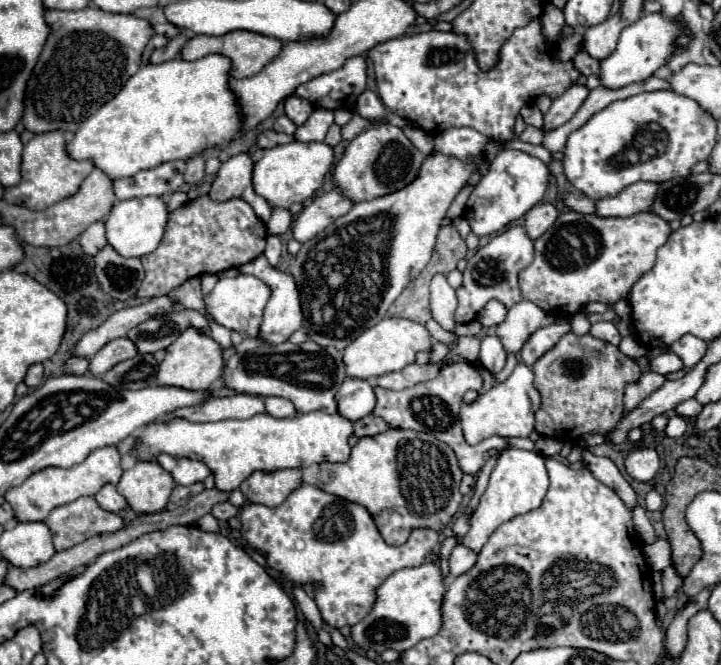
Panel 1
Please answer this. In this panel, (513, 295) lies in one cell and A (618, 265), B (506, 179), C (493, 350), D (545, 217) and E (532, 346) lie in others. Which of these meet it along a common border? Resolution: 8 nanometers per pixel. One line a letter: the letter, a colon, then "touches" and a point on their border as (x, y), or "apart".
A: touches (523, 269)
B: touches (499, 231)
C: apart
D: touches (527, 233)
E: apart

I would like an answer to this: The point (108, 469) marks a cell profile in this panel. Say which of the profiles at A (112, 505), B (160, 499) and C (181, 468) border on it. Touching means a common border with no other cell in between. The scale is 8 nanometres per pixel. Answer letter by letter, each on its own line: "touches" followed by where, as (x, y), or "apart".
A: touches (103, 485)
B: touches (120, 476)
C: apart

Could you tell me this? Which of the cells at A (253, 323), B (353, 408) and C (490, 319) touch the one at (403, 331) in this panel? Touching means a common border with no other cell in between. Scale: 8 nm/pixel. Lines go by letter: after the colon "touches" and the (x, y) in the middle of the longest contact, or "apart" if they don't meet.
A: apart
B: touches (359, 378)
C: apart

